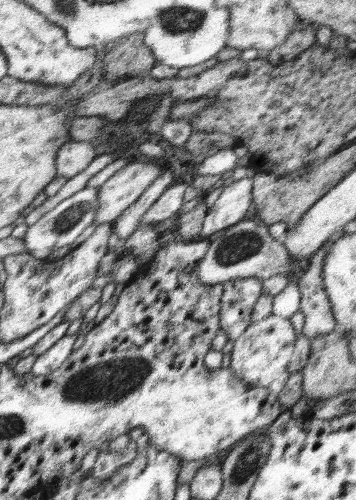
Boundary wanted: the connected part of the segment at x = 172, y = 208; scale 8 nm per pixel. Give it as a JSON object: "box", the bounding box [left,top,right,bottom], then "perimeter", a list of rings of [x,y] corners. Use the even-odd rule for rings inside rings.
{"box":[138,180,188,227],"perimeter":[[[188,180],[170,185],[170,188],[165,190],[162,196],[148,208],[148,212],[138,227],[151,225],[154,222],[159,223],[179,215],[180,208],[184,204],[184,192],[186,192],[187,185]]]}

